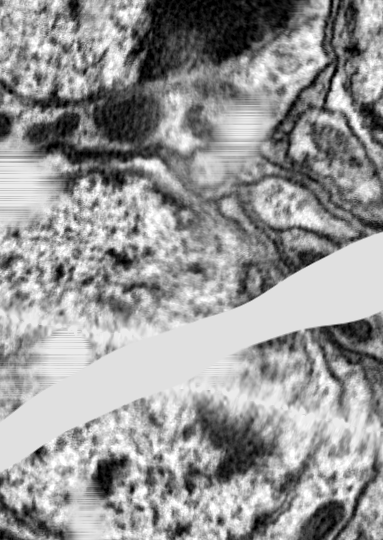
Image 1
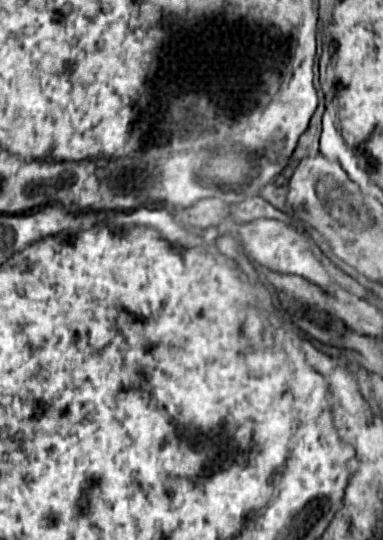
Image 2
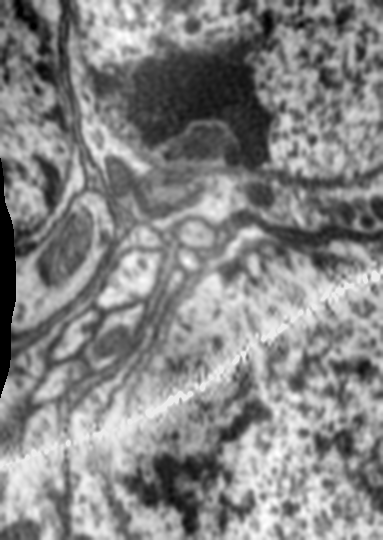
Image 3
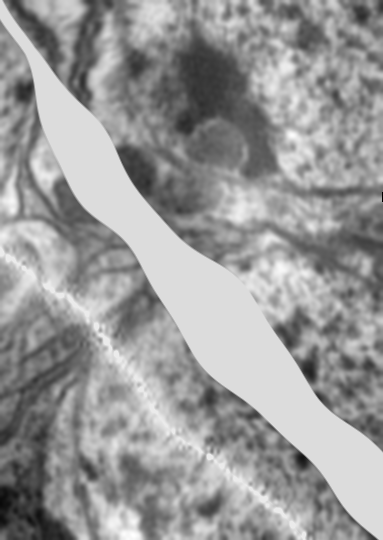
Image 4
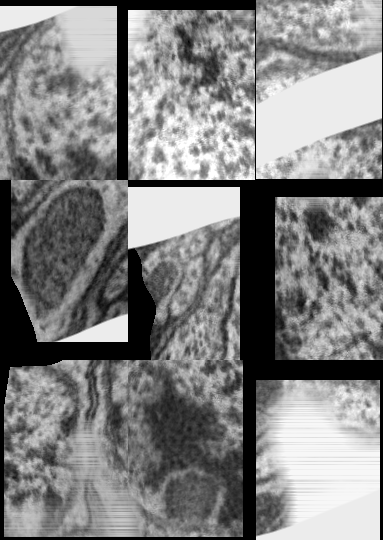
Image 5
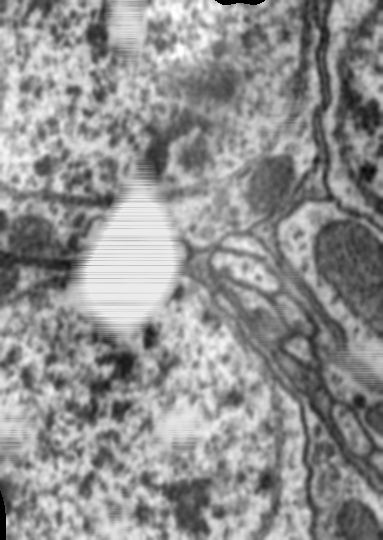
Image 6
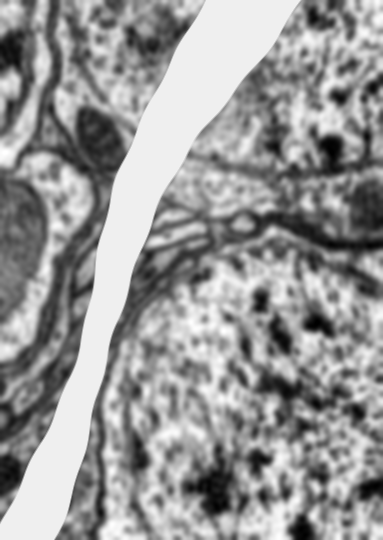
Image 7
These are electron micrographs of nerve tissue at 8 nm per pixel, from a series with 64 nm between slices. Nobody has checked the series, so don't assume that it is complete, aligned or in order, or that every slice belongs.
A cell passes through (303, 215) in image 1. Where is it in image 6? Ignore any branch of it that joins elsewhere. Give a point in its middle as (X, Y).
(245, 270)

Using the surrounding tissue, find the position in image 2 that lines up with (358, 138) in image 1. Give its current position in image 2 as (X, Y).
(354, 182)

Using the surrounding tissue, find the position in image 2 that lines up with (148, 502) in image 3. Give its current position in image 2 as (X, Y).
(244, 466)

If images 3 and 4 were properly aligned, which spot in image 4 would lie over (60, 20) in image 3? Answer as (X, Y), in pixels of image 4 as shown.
(85, 21)

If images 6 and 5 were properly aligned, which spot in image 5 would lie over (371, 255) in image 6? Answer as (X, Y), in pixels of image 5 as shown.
(50, 230)

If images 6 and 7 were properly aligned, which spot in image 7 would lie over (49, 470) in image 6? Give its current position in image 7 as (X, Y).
(347, 451)

